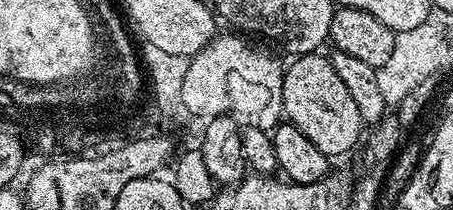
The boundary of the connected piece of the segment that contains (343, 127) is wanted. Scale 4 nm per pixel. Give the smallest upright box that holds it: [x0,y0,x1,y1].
[284,53,363,157]

